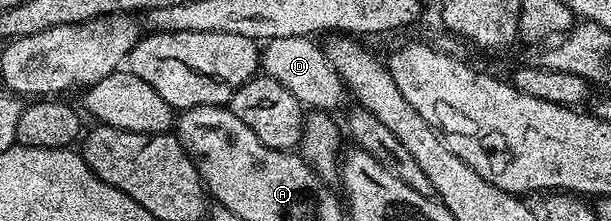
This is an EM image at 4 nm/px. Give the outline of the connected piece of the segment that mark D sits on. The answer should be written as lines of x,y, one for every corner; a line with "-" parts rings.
312,37
270,39
263,46
259,68
263,76
273,77
275,81
282,83
286,91
300,100
301,106
314,111
336,111
344,97
346,99
346,88
323,48
319,44
316,46
314,42

